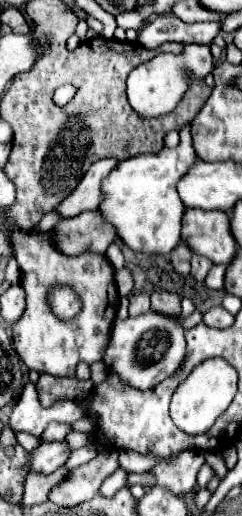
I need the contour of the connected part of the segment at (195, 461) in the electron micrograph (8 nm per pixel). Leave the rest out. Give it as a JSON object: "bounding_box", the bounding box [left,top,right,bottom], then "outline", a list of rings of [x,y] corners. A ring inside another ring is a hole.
{"bounding_box":[152,451,204,493],"outline":[[[182,451],[170,459],[160,461],[152,473],[160,487],[168,487],[174,493],[190,493],[196,487],[196,473],[204,465],[200,451]]]}

